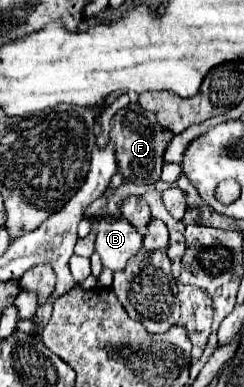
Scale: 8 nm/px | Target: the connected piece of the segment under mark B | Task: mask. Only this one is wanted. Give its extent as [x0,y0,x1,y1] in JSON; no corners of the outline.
[91,215,143,271]

